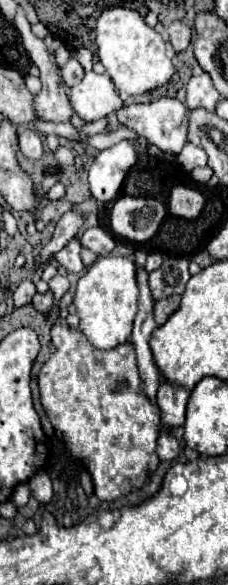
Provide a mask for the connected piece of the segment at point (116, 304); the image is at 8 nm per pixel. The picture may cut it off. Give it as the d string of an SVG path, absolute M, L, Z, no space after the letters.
M103 256L99 258L77 282L73 304L79 316L79 330L87 336L87 340L99 348L109 350L131 338L131 328L137 312L137 278L135 278L135 262L121 256Z

